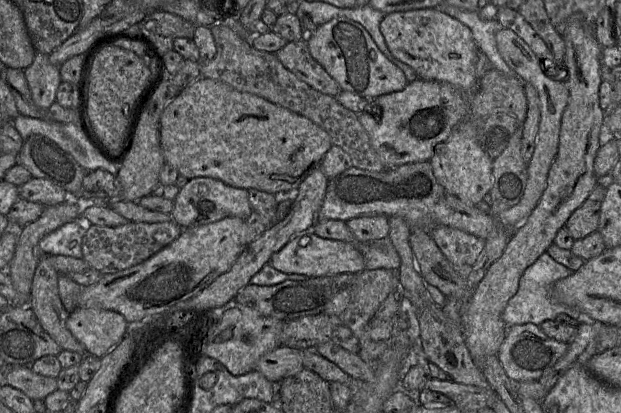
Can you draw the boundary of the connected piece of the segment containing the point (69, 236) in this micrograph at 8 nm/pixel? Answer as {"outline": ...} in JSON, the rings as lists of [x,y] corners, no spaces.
{"outline":[[[80,216],[47,234],[39,242],[42,255],[64,255],[82,259],[82,239],[91,225]]]}

